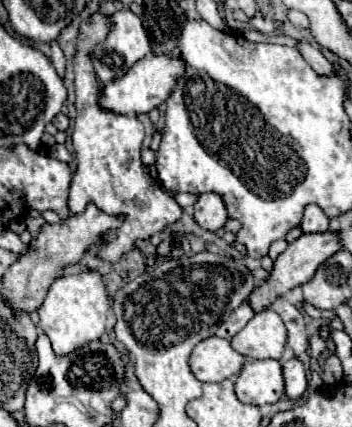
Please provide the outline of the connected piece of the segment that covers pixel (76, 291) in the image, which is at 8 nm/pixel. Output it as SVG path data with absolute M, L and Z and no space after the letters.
M85 269L55 279L37 313L41 317L43 333L51 339L57 355L69 355L77 347L99 339L105 333L111 315L111 301L101 273L95 269Z

